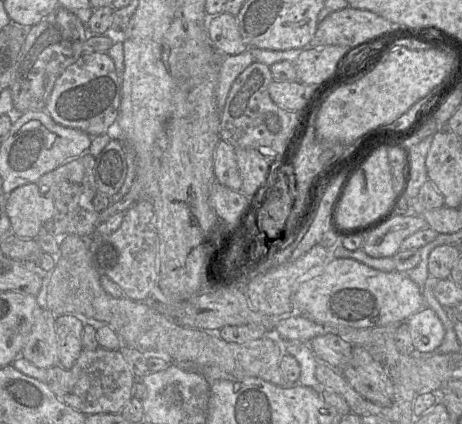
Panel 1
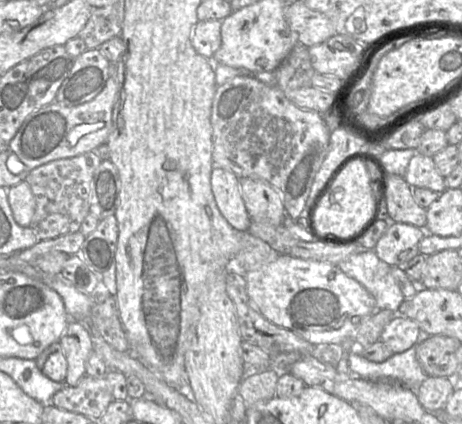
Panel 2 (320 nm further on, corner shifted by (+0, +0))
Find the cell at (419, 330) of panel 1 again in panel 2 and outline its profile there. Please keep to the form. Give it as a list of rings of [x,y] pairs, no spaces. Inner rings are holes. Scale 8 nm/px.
[[[396,315],[384,327],[379,341],[385,343],[394,354],[397,354],[410,349],[429,336],[429,334],[422,334],[418,325],[410,318]]]

